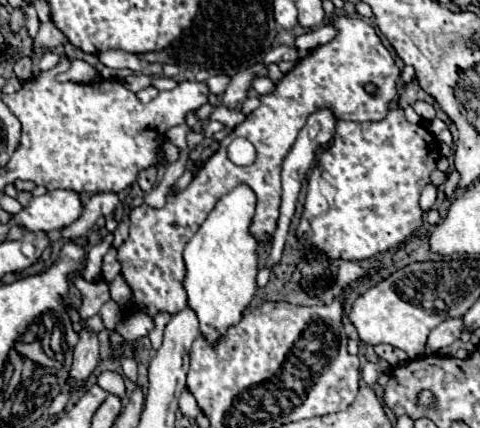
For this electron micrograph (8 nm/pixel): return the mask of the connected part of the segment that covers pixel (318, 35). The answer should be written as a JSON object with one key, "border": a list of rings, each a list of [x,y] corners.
{"border":[[[329,23],[329,25],[317,27],[317,29],[301,35],[301,37],[297,37],[297,47],[299,47],[299,49],[315,49],[315,47],[319,47],[319,45],[329,43],[329,41],[335,39],[335,37],[337,37],[337,29],[335,29],[335,25]]]}

